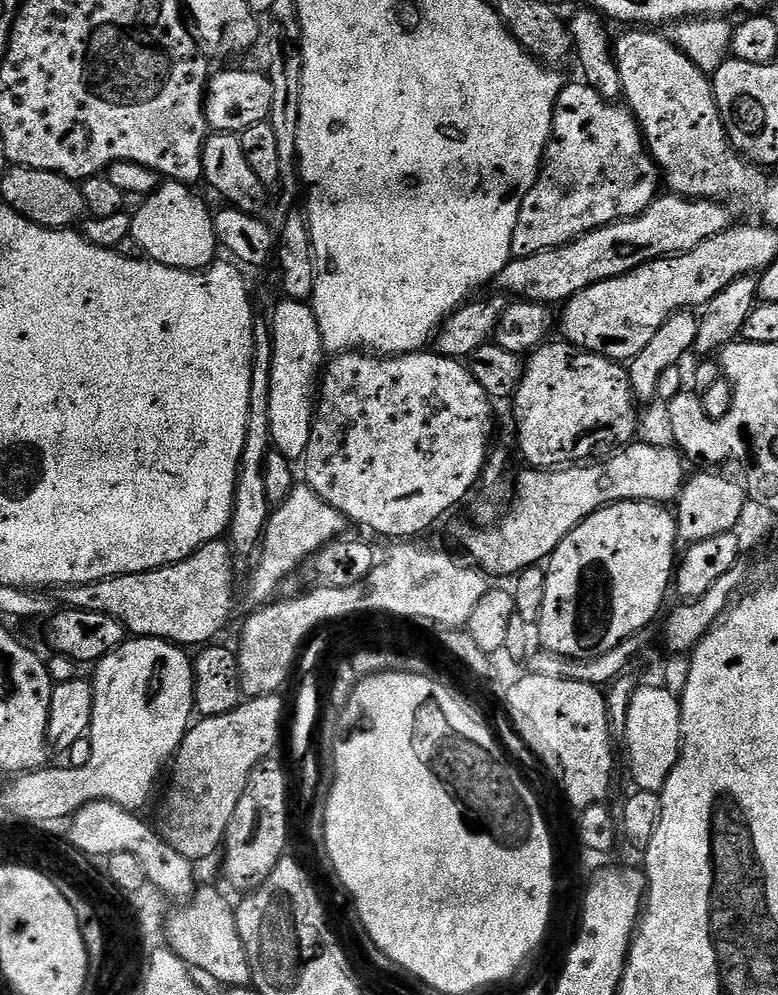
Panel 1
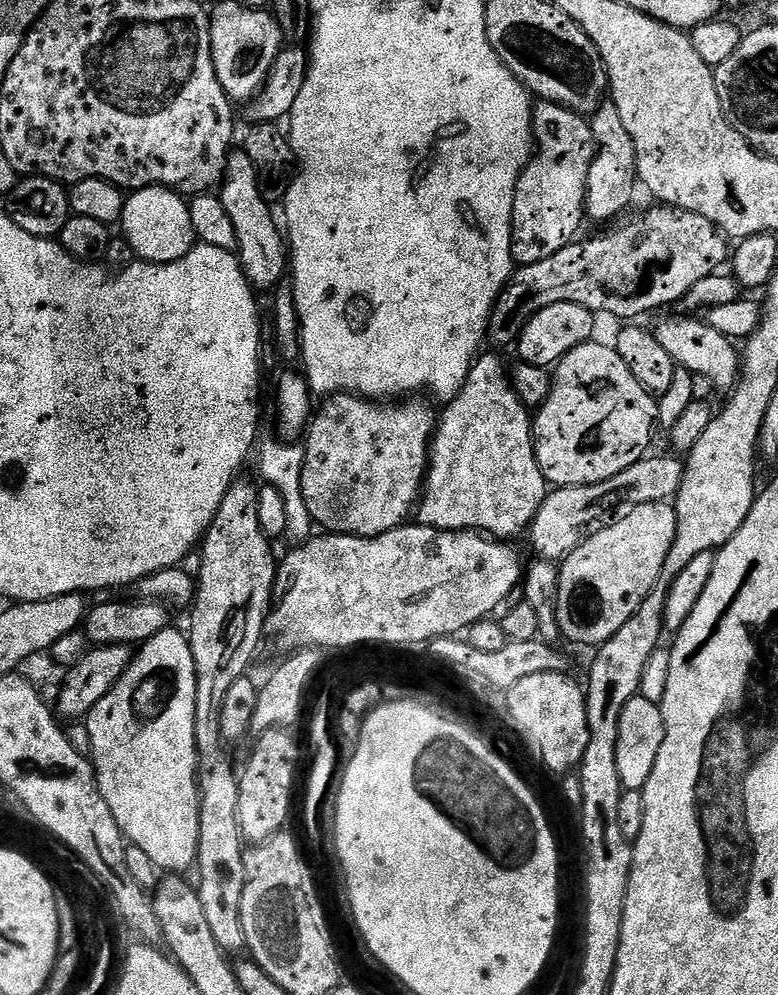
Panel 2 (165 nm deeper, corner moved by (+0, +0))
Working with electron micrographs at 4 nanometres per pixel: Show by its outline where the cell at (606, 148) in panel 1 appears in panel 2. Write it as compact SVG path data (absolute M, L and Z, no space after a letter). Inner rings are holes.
M540 102L535 105L532 113L532 135L534 155L520 176L512 211L512 258L517 265L542 262L542 258L558 254L558 250L577 239L576 231L579 230L580 223L585 223L586 220L586 182L592 157L596 155L591 123L581 113L572 112L561 104Z

